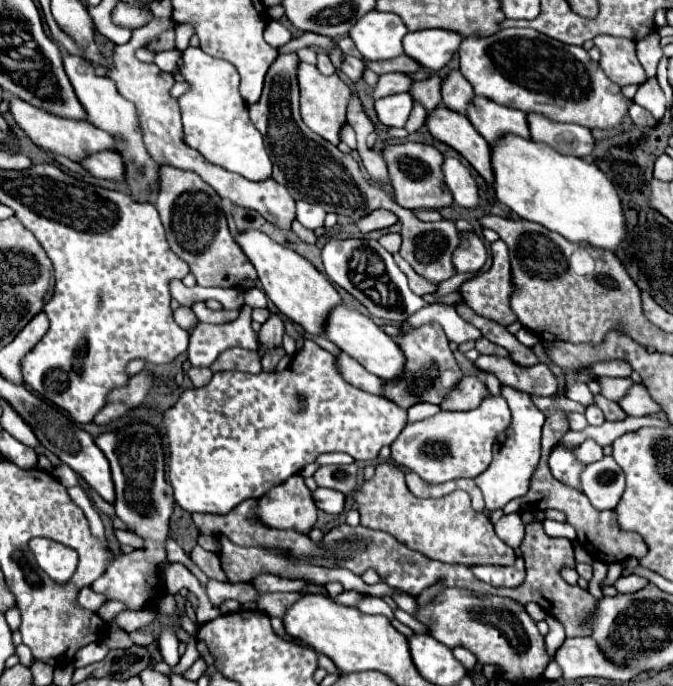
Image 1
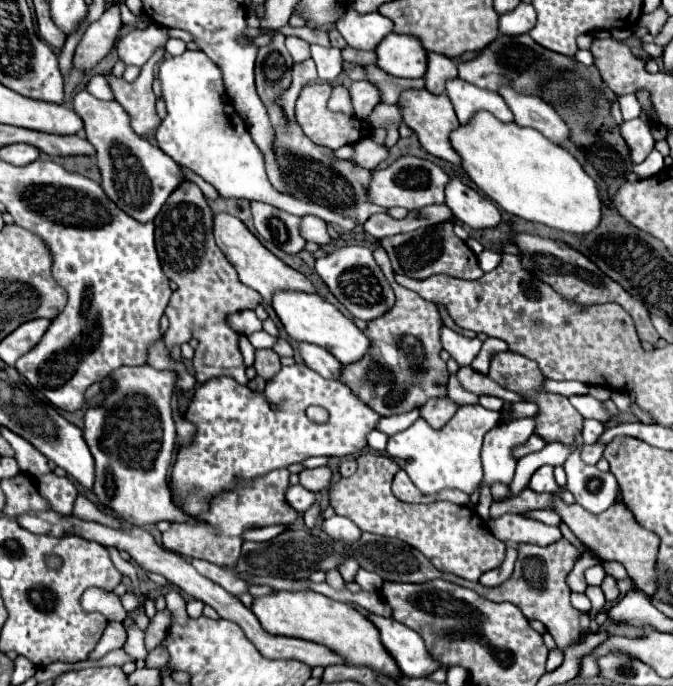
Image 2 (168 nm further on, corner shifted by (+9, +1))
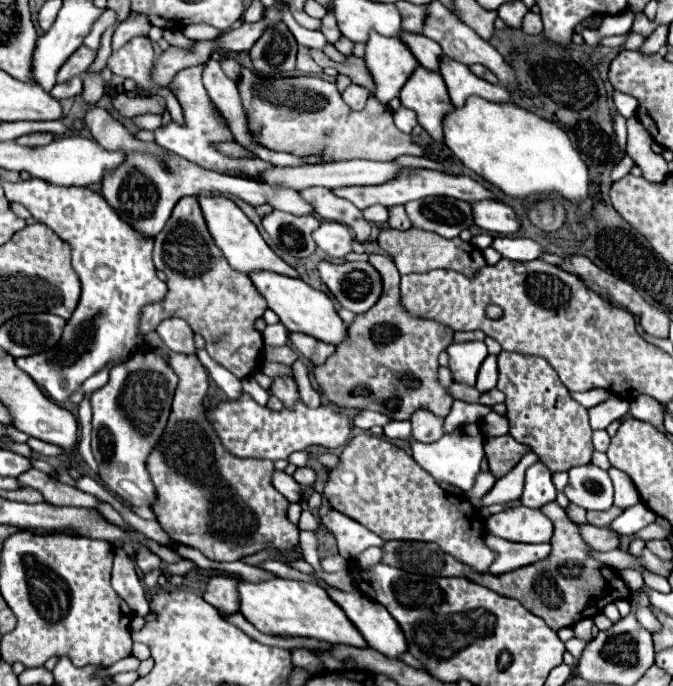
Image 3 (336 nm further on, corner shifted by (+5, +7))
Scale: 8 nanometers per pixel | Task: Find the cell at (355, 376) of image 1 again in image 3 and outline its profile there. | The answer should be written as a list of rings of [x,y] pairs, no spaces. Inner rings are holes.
[[[298,332],[290,334],[290,342],[292,342],[292,346],[298,348],[314,366],[324,364],[324,362],[328,360],[328,356],[332,356],[334,350],[336,350],[336,346],[332,346],[332,344],[324,344],[324,342],[316,340],[316,338],[312,338],[312,336],[304,336],[304,334],[298,334]]]

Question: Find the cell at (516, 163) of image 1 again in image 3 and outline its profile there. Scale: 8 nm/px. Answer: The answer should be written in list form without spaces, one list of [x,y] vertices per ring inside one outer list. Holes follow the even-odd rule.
[[[476,96],[468,98],[462,108],[446,116],[444,142],[466,168],[510,198],[528,200],[556,192],[570,204],[580,204],[590,196],[588,166],[566,132],[514,102],[498,104]]]

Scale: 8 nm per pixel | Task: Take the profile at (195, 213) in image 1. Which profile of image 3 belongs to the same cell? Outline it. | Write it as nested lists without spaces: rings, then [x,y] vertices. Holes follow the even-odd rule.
[[[198,196],[178,200],[164,230],[154,238],[154,266],[168,276],[168,296],[162,302],[142,310],[140,332],[148,334],[164,318],[184,318],[188,326],[206,340],[212,360],[220,362],[236,378],[250,376],[262,352],[262,334],[254,328],[254,320],[264,314],[266,300],[252,286],[250,276],[230,268],[224,254],[212,240]]]

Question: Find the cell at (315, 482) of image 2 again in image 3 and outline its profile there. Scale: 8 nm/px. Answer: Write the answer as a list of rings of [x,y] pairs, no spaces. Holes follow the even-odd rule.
[[[308,466],[298,468],[298,470],[294,472],[294,480],[300,482],[302,486],[312,486],[312,484],[316,482],[316,472],[314,472],[312,468],[308,468]]]

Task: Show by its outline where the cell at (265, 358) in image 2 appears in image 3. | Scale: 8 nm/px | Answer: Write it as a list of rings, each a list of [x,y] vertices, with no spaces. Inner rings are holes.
[[[276,376],[276,378],[272,378],[272,386],[270,386],[270,390],[268,390],[270,394],[274,394],[276,398],[280,398],[282,400],[282,404],[284,406],[292,406],[294,402],[296,402],[296,394],[298,394],[298,386],[296,386],[296,382],[294,382],[294,378],[292,376]]]

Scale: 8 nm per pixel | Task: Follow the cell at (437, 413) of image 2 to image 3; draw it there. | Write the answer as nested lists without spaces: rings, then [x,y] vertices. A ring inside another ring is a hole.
[[[426,408],[414,412],[410,420],[414,438],[420,442],[436,442],[444,436],[444,420],[440,420],[440,416],[432,416],[432,412],[428,412]]]

